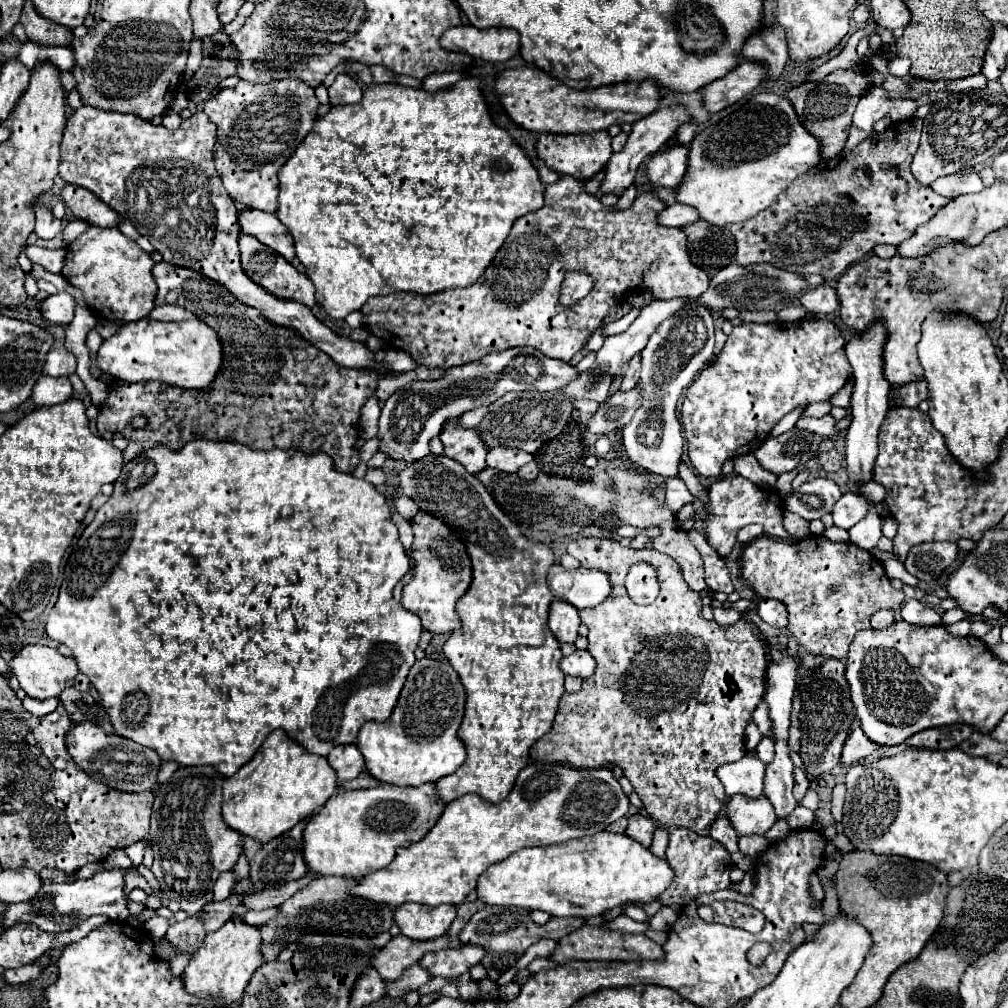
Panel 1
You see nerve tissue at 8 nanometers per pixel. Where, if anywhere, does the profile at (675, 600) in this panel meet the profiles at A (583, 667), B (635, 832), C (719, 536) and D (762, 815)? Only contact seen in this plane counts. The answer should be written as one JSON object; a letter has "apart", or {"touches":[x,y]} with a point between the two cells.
{"A":{"touches":[594,661]},"B":{"touches":[649,817]},"C":"apart","D":{"touches":[724,805]}}

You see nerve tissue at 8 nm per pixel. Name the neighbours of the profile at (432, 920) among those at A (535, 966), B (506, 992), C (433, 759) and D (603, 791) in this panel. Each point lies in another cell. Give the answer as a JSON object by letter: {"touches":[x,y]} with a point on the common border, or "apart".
{"A":"apart","B":"apart","C":"apart","D":{"touches":[425,905]}}

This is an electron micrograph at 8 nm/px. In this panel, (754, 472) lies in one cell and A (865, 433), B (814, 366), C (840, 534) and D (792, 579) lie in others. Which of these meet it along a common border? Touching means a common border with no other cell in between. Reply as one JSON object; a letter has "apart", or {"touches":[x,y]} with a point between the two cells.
{"A":"apart","B":{"touches":[743,454]},"C":"apart","D":"apart"}

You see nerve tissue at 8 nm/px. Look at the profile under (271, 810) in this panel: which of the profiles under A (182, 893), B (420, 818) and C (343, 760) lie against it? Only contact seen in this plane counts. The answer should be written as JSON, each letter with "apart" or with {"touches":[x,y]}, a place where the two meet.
{"A":{"touches":[221,814]},"B":{"touches":[322,806]},"C":{"touches":[332,770]}}

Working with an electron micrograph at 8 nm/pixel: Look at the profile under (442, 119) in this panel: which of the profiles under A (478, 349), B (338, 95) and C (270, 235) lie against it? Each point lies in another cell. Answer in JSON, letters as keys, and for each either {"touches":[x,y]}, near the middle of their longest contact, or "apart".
{"A":{"touches":[474,280]},"B":{"touches":[349,103]},"C":{"touches":[288,231]}}

